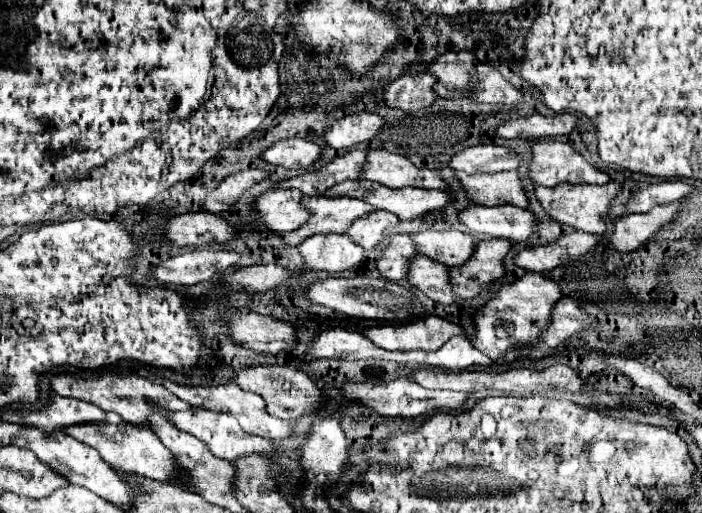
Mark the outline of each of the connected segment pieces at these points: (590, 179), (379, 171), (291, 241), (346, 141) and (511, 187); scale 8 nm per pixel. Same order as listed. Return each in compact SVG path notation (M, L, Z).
M539 141L533 145L531 179L537 185L557 185L563 181L579 183L607 183L609 177L597 171L585 157L563 141Z
M383 149L369 151L369 163L365 163L363 179L373 179L387 187L427 187L427 189L447 189L447 183L439 171L419 169L407 157L393 155Z
M313 195L303 199L305 207L313 211L313 219L305 223L305 227L281 233L287 245L301 245L309 235L315 233L343 233L347 231L353 221L367 217L375 211L369 203L353 197L329 197L329 195Z
M361 111L361 113L345 115L333 127L329 127L325 131L325 141L337 151L347 151L349 147L371 141L375 135L383 131L383 127L385 127L385 119L381 115Z
M499 171L499 173L457 173L461 185L467 189L469 197L485 207L493 205L515 205L527 209L529 197L521 185L519 171Z

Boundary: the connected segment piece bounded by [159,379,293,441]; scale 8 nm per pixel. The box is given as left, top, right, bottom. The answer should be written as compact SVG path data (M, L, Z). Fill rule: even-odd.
M159 379L159 383L163 383L171 393L175 393L179 399L187 401L189 405L193 405L197 409L207 409L207 411L215 411L215 413L233 415L239 421L239 425L245 433L259 435L259 437L265 437L265 439L271 439L271 441L289 439L291 433L293 433L291 427L283 419L275 419L273 415L267 413L265 401L259 395L243 391L237 383L229 383L229 385L221 385L221 387L181 387L181 385L171 383L169 379Z

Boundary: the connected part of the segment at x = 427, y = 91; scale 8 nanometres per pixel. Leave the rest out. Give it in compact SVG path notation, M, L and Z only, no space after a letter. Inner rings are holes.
M413 73L401 75L385 87L385 103L387 107L415 113L435 103L437 93L433 85L437 79L431 73Z

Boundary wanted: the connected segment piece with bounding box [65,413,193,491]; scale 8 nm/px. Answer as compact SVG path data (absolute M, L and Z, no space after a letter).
M107 413L105 421L101 423L81 423L81 425L71 425L65 429L67 435L75 437L81 443L87 443L89 447L97 449L101 459L109 463L115 471L125 471L131 475L141 475L147 479L155 479L161 483L177 485L181 489L193 491L193 485L187 477L187 473L177 465L175 455L159 441L159 437L149 429L149 427L131 427L125 423L119 415Z

